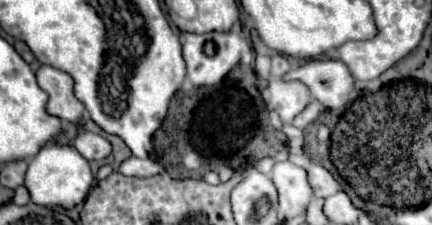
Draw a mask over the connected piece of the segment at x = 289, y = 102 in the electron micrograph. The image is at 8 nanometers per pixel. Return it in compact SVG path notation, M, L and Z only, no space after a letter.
M271 81L269 93L269 107L281 117L283 123L291 123L311 101L307 87L299 81Z

